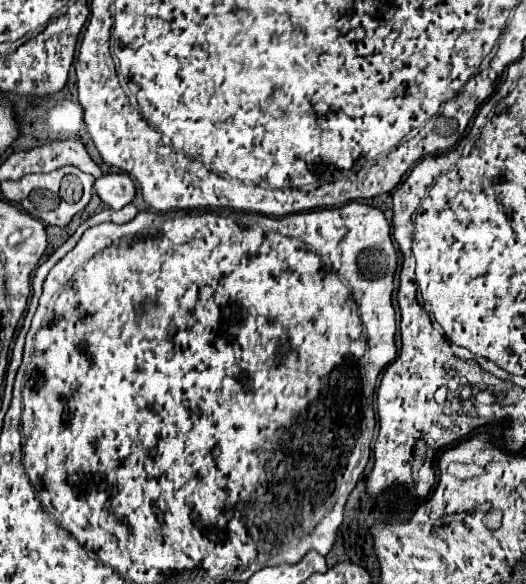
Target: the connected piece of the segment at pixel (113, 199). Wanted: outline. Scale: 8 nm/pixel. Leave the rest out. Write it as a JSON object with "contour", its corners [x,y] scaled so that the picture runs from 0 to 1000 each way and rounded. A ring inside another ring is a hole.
{"contour":[[[202,298],[179,312],[179,329],[202,346],[213,360],[228,360],[251,346],[259,322],[247,301],[240,298]]]}

